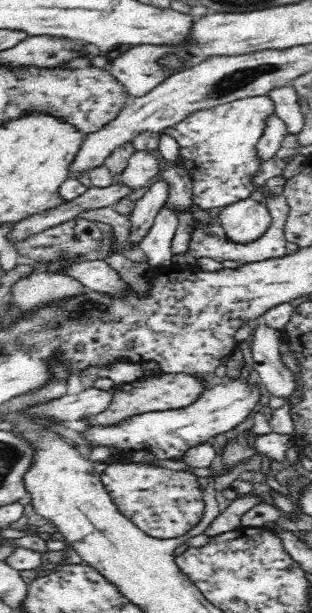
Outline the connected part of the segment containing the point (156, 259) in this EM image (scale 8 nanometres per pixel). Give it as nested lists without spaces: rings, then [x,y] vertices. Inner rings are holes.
[[[163,207],[154,219],[153,227],[139,247],[145,252],[150,269],[170,267],[174,254],[171,254],[171,241],[178,226],[176,211]]]

